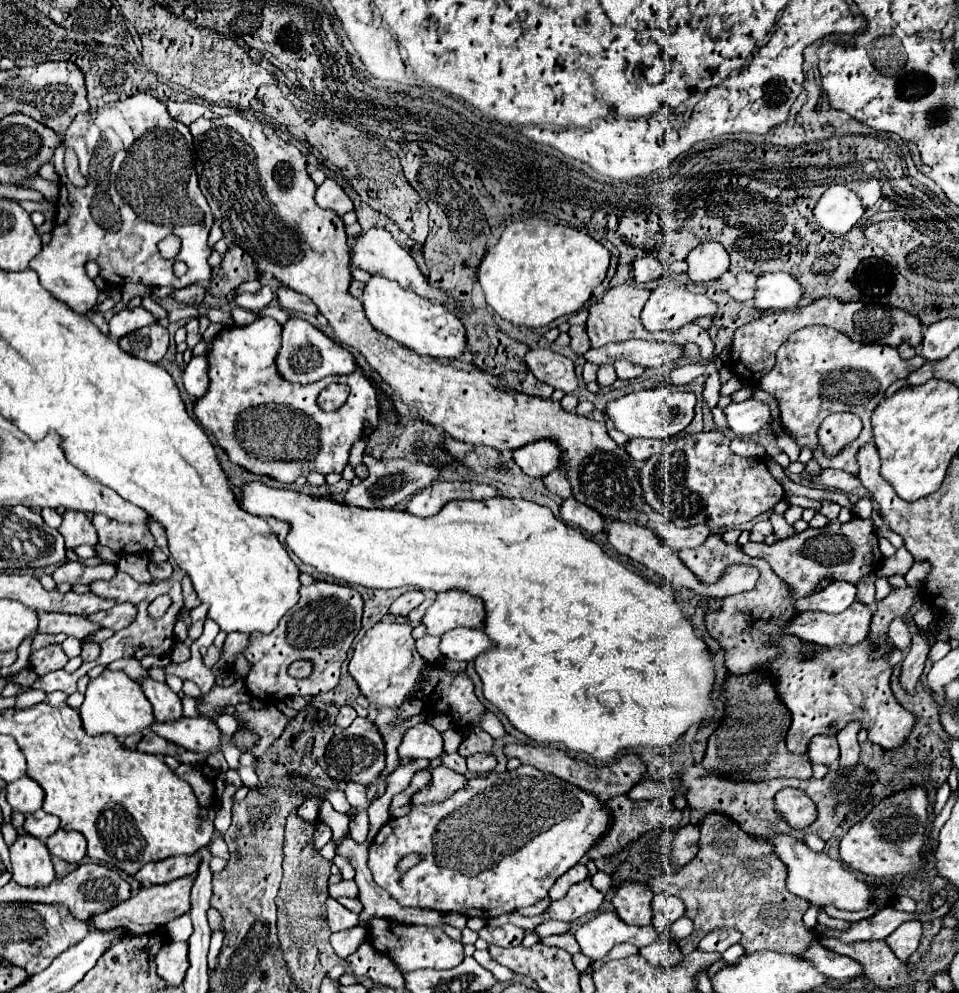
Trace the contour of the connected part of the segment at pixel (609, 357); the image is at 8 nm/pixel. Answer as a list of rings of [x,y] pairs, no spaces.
[[[629,340],[621,344],[607,344],[585,354],[587,362],[593,364],[615,364],[617,360],[629,360],[631,364],[641,364],[643,368],[657,368],[679,360],[683,348],[667,342],[643,342]]]

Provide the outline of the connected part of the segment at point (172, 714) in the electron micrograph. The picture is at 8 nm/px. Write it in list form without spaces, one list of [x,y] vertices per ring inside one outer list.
[[[147,678],[141,682],[141,688],[143,688],[145,696],[149,698],[149,702],[153,704],[157,722],[173,722],[183,716],[181,698],[167,684]]]

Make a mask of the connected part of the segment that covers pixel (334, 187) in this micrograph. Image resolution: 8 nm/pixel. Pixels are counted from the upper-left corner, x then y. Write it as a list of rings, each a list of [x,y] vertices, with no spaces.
[[[327,178],[317,188],[315,200],[321,208],[329,208],[329,210],[337,212],[337,216],[343,216],[343,214],[353,210],[353,202],[349,200],[349,196],[343,192],[343,188],[333,178]]]

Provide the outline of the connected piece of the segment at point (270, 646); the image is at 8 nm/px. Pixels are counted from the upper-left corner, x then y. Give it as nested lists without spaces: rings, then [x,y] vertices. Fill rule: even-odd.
[[[315,582],[313,586],[301,586],[301,600],[297,602],[297,606],[293,610],[289,610],[279,626],[271,632],[271,634],[251,634],[251,644],[245,652],[245,658],[249,660],[251,668],[249,674],[245,678],[247,690],[253,698],[261,700],[263,704],[279,704],[285,702],[291,696],[317,696],[317,694],[325,694],[329,690],[333,690],[339,682],[339,674],[341,674],[341,664],[347,658],[347,652],[355,640],[355,636],[361,630],[361,614],[363,614],[363,598],[359,596],[359,592],[355,588],[343,586],[343,584],[331,584],[331,582]],[[307,658],[313,662],[313,674],[305,680],[295,680],[287,674],[287,668],[293,660],[301,660]]]

